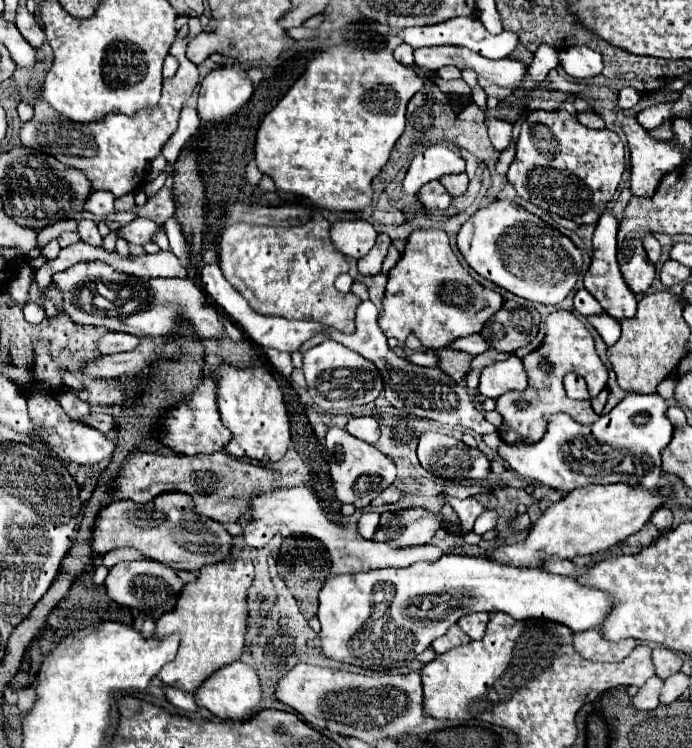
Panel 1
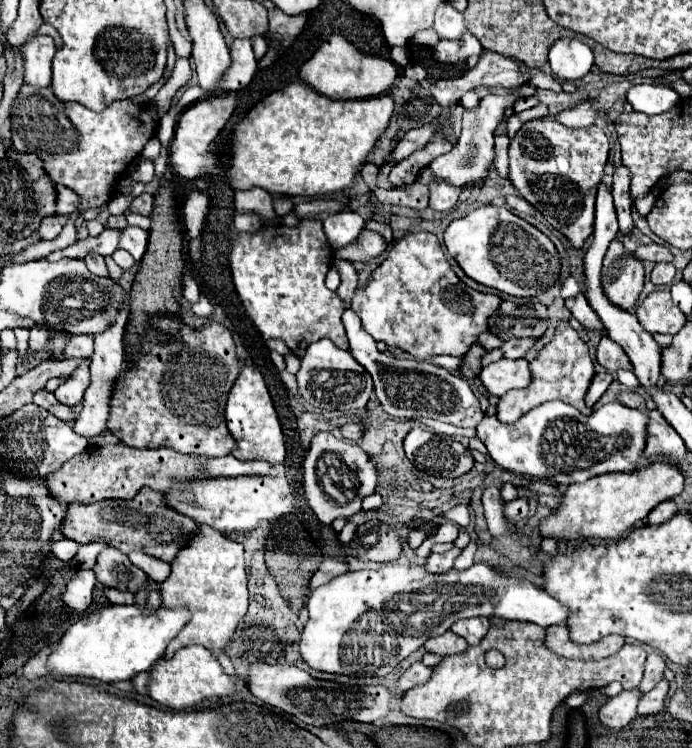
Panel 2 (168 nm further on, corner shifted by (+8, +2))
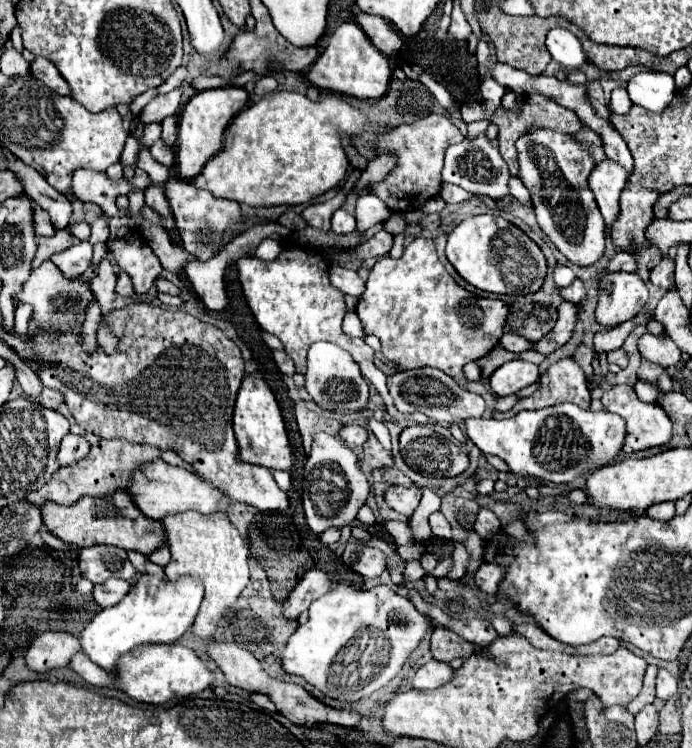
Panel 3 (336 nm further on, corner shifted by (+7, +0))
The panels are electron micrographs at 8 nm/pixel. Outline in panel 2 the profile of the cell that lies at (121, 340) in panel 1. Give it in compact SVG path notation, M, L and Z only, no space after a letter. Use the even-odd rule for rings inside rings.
M90 334L72 336L70 342L66 344L66 352L64 352L66 358L70 358L70 356L92 358L92 354L94 354L94 336L90 336Z

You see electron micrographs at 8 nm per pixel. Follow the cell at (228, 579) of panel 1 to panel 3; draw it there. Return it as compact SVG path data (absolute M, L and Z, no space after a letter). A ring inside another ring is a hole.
M187 510L173 516L163 516L161 524L167 532L167 542L171 548L171 562L165 566L167 578L175 580L179 576L193 576L199 578L205 586L205 596L197 620L193 624L193 634L209 640L217 632L217 622L223 618L223 614L229 608L233 608L235 600L239 598L239 594L249 582L247 542L237 532L237 528L229 522L225 512L223 514L213 512L205 516L195 510Z

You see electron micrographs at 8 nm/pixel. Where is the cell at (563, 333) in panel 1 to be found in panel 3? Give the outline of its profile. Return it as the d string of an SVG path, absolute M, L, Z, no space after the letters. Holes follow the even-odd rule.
M563 358L555 362L543 376L539 390L529 396L521 398L509 412L493 412L493 418L509 418L521 410L539 410L563 402L573 402L581 408L589 408L589 386L585 380L583 370L577 366L573 358Z

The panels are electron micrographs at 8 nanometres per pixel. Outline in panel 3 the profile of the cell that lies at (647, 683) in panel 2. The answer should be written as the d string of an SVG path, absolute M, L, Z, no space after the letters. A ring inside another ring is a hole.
M647 666L647 672L645 672L645 682L643 682L643 688L641 688L641 692L639 692L639 696L633 700L633 702L629 702L625 708L627 710L631 710L631 714L635 716L643 706L647 706L647 704L653 704L653 700L655 700L655 676L657 676L657 666Z

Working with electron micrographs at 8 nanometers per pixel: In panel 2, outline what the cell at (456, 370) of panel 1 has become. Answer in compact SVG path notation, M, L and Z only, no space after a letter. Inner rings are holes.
M480 344L470 346L470 350L462 356L462 366L460 366L460 376L462 378L474 378L480 374L482 366L480 366L480 358L486 354L486 350Z

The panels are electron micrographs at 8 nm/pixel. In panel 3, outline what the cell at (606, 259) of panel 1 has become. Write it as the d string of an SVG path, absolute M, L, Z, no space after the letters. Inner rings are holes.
M605 158L591 170L589 190L595 194L599 210L605 218L605 226L611 226L611 222L615 222L615 216L619 214L619 194L625 184L627 170L619 162Z

